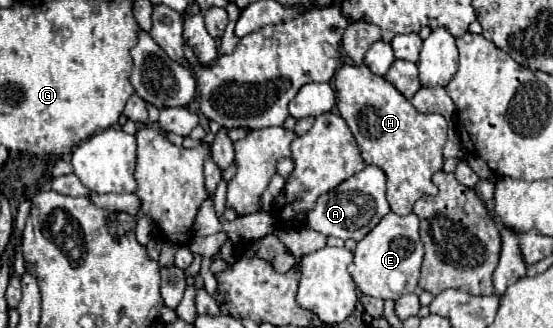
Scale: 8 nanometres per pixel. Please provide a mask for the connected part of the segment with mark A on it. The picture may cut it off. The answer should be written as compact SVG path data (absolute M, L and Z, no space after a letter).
M366 165L360 173L348 177L330 193L318 197L314 207L306 213L306 221L302 225L326 237L360 241L380 223L386 213L390 213L390 205L386 201L386 175L376 165Z

